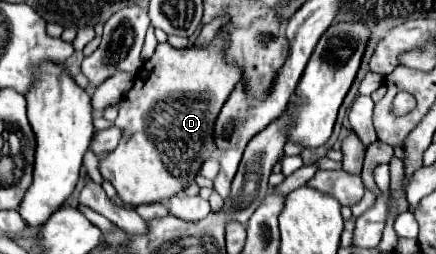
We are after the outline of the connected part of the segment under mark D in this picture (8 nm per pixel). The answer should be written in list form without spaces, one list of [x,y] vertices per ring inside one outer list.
[[[215,35],[215,39],[205,49],[175,49],[169,43],[159,43],[153,57],[143,63],[139,75],[133,81],[133,87],[123,97],[119,117],[115,119],[115,125],[123,127],[125,135],[119,147],[109,153],[109,157],[99,165],[101,175],[113,183],[113,187],[117,189],[117,197],[125,207],[161,203],[183,193],[195,181],[203,161],[215,151],[215,119],[219,117],[219,111],[235,85],[241,81],[239,67],[229,67],[225,63],[221,47],[223,35]]]

